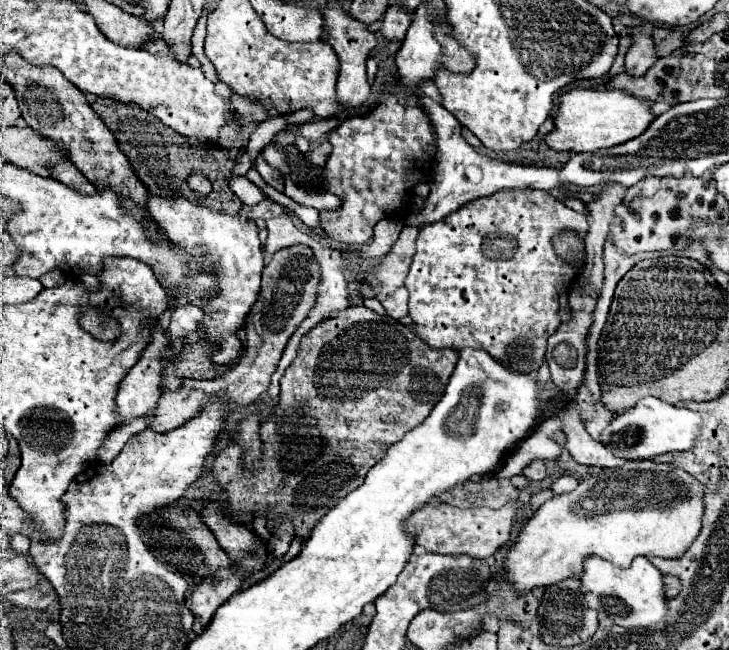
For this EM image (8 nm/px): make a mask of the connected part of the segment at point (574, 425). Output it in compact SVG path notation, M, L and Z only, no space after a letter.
M569 404L561 414L563 432L567 434L567 450L579 464L591 464L601 468L615 468L625 462L625 458L613 456L601 442L595 442L587 432L585 426L579 422L579 414L575 404Z

